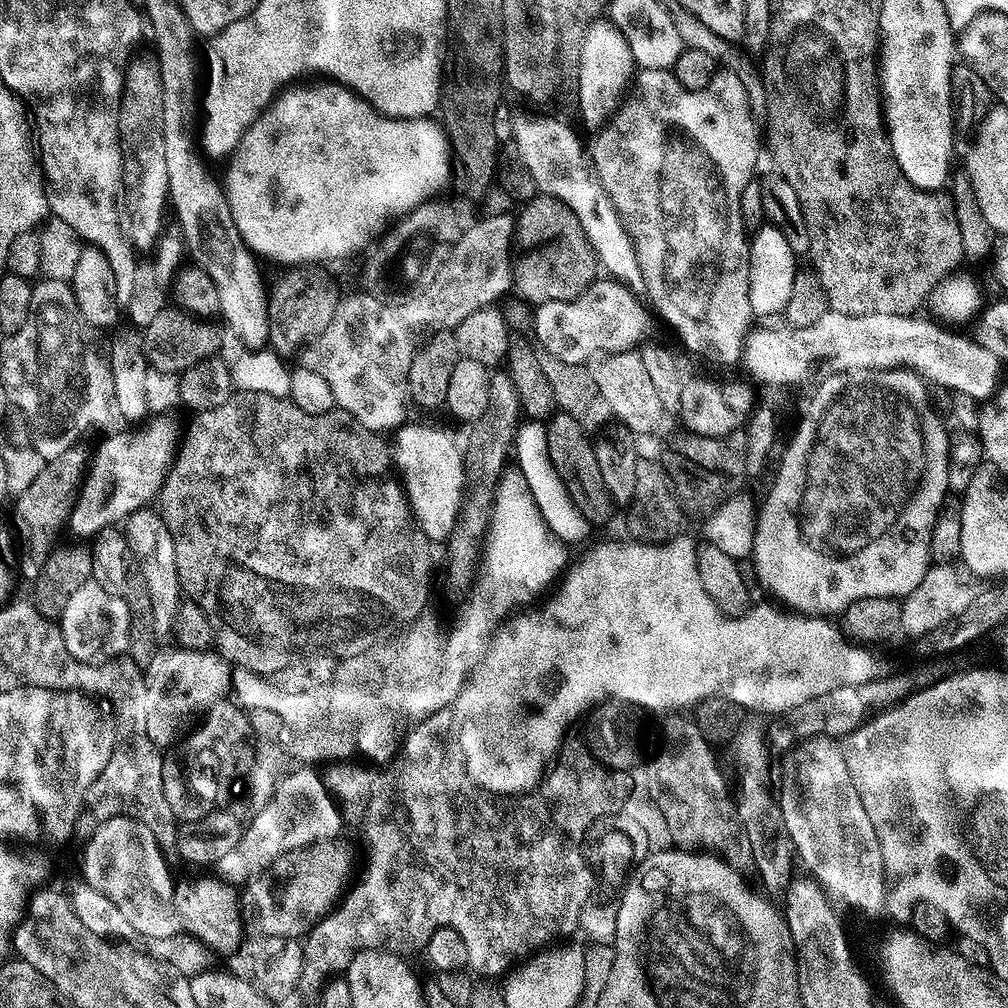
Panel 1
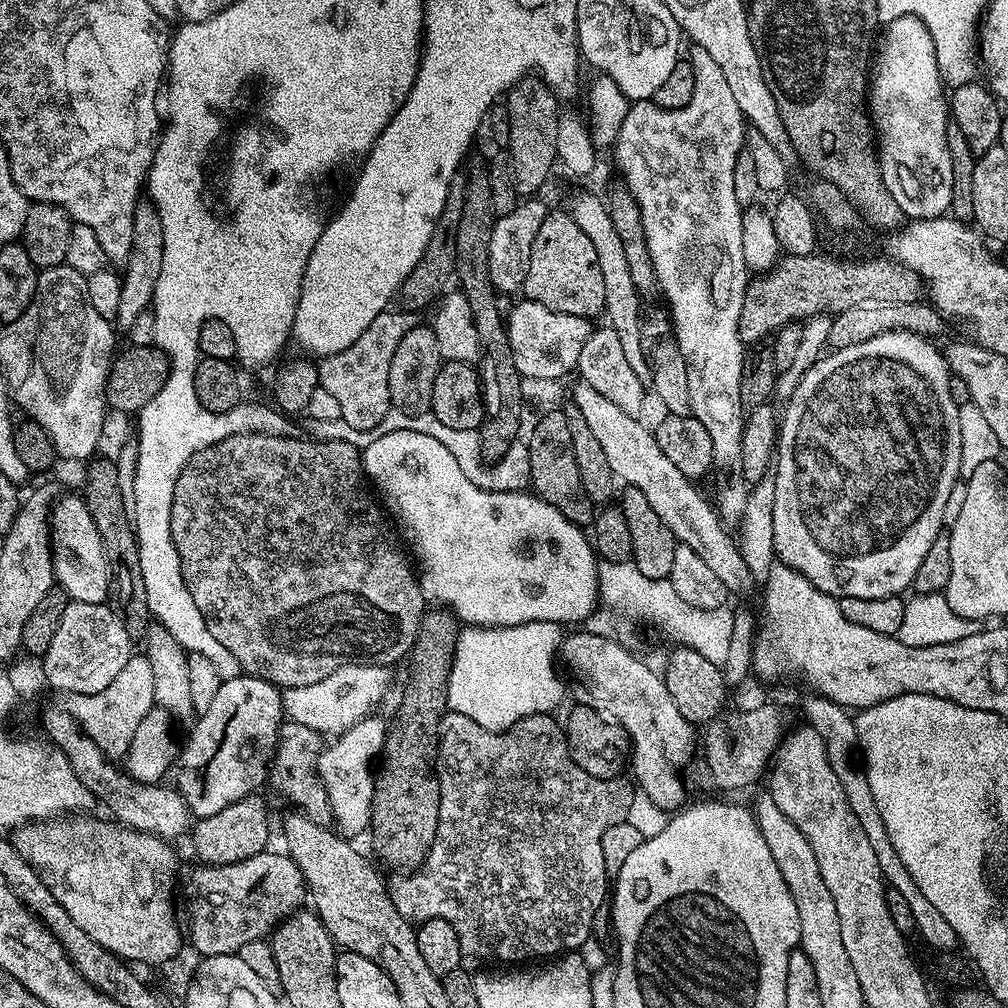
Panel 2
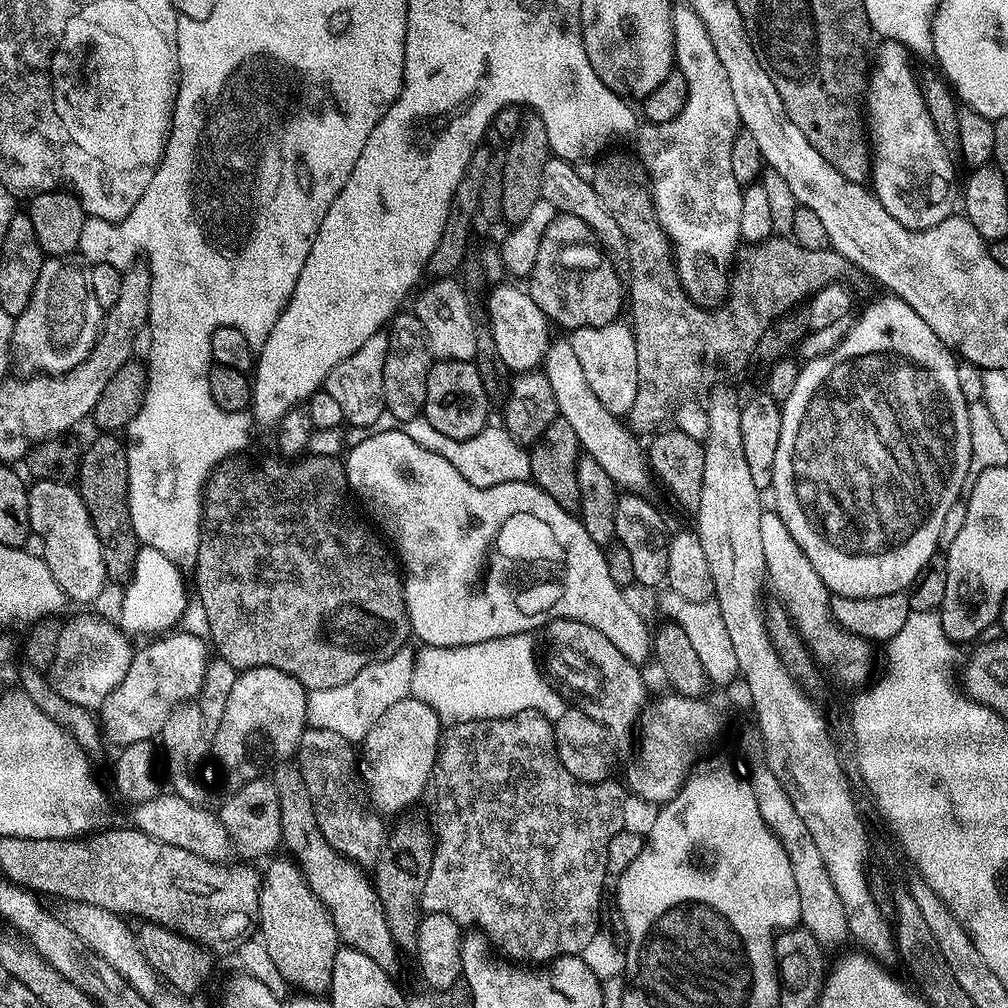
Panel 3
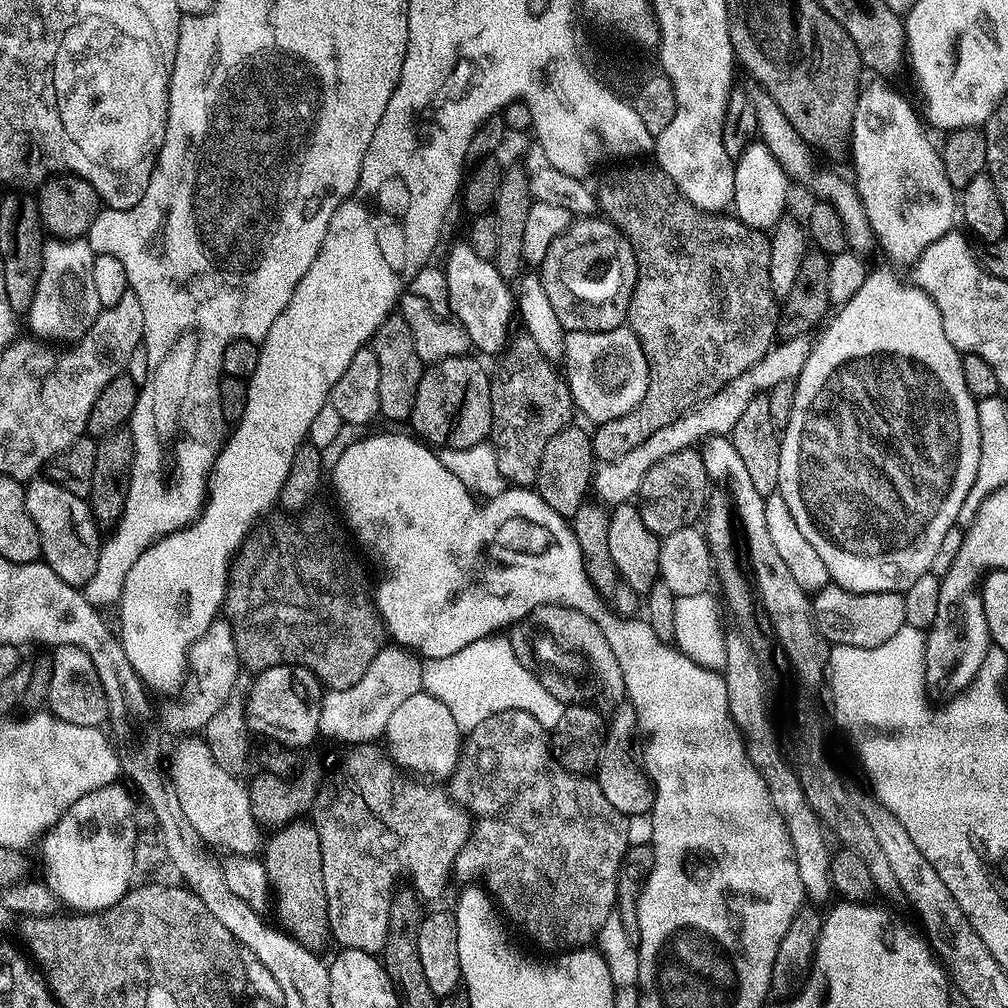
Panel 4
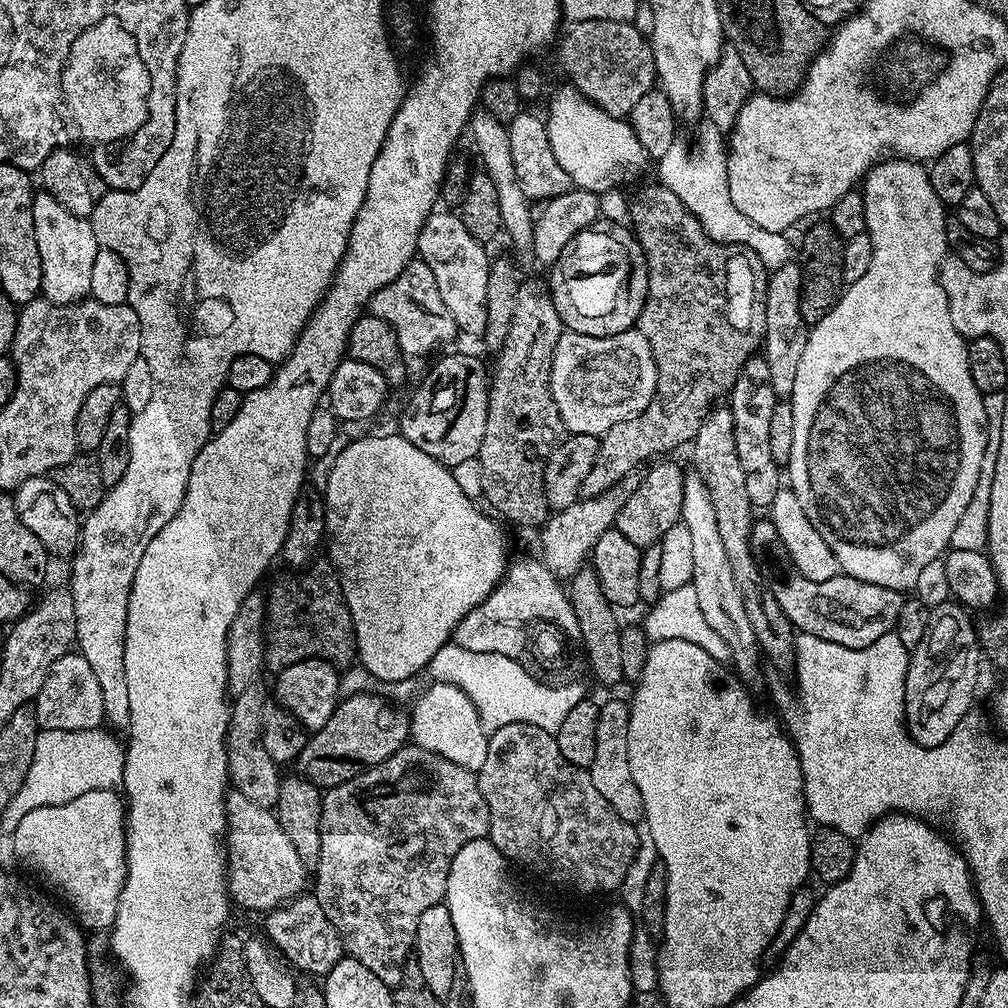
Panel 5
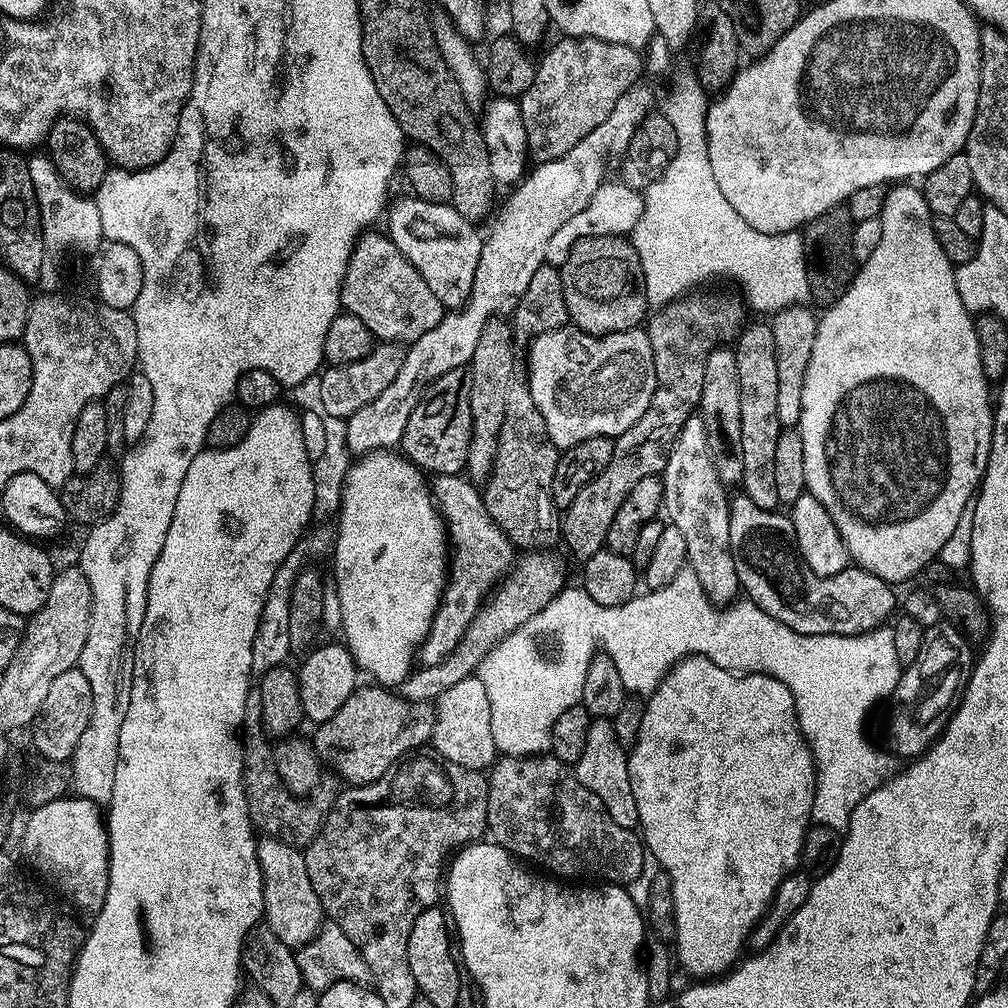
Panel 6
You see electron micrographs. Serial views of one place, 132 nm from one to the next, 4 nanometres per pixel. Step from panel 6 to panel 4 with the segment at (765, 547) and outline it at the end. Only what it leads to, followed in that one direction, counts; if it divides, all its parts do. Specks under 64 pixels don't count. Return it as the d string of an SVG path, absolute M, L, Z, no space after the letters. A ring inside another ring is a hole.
M829 582L811 597L811 602L816 629L829 645L882 646L906 626L906 602L898 592L851 592Z

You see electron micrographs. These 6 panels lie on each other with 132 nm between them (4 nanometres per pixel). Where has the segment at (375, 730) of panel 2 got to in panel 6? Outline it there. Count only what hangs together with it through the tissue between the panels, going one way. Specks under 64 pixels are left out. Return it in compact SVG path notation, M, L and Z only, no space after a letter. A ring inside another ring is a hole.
M469 674L450 686L434 702L436 721L430 741L447 763L461 764L467 768L484 770L497 759L494 734L490 730L490 698L486 698L486 686L475 674Z

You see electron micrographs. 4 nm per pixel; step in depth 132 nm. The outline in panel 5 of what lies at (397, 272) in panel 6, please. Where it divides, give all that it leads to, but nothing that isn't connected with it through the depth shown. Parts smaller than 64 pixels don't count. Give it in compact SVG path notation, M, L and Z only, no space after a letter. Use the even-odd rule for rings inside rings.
M419 258L412 259L404 267L402 274L398 274L398 278L394 278L389 284L382 286L382 290L372 295L370 312L391 326L398 338L400 351L408 358L428 356L435 348L450 343L458 336L454 318L450 310L446 310L446 302L442 302L438 282L434 282L434 273Z

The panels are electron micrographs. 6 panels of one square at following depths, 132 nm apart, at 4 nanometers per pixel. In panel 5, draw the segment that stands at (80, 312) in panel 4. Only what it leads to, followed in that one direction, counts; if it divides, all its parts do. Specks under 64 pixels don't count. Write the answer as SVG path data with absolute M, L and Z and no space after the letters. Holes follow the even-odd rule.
M40 190L34 198L34 238L42 254L43 299L52 304L78 304L90 293L90 277L100 245L94 238L91 219L70 214L50 193Z

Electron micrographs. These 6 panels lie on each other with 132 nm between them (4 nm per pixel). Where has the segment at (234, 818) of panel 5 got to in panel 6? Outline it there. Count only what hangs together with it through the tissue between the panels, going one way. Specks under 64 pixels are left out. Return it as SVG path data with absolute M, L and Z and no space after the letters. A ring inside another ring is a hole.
M265 835L257 839L256 858L264 895L263 923L274 934L278 934L288 948L298 950L316 937L322 923L318 894L314 894L314 886L310 886L310 874L306 874L306 862L301 849Z

